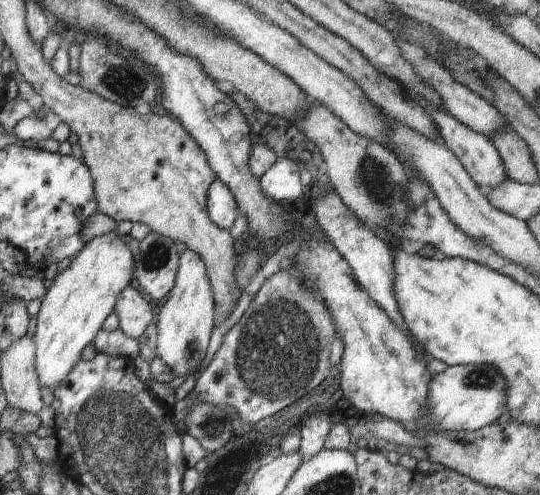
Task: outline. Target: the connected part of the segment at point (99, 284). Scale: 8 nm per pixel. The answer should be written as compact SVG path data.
M113 230L86 242L70 265L56 274L35 317L35 370L40 385L54 391L65 382L70 370L81 360L82 350L93 343L104 320L114 312L117 297L134 281L134 260L126 238Z

